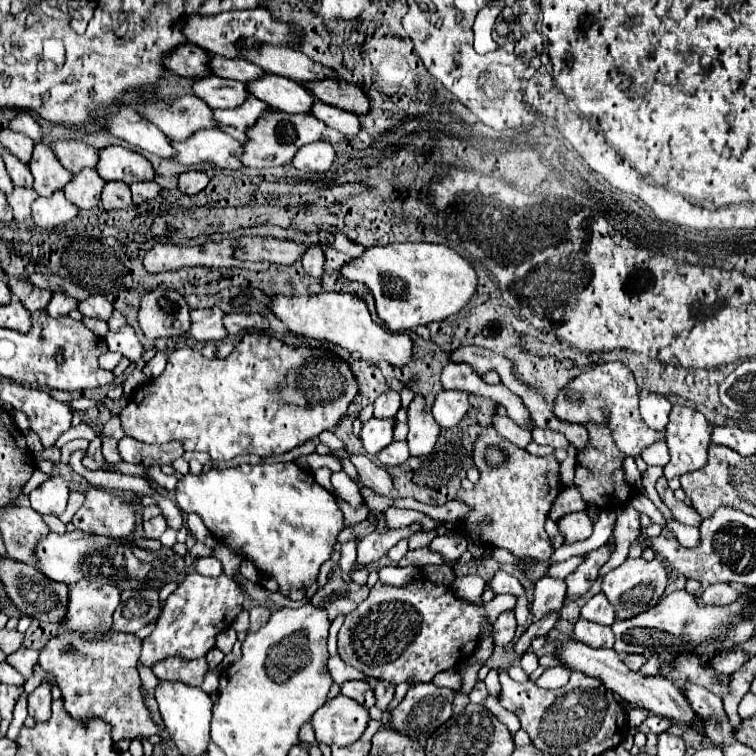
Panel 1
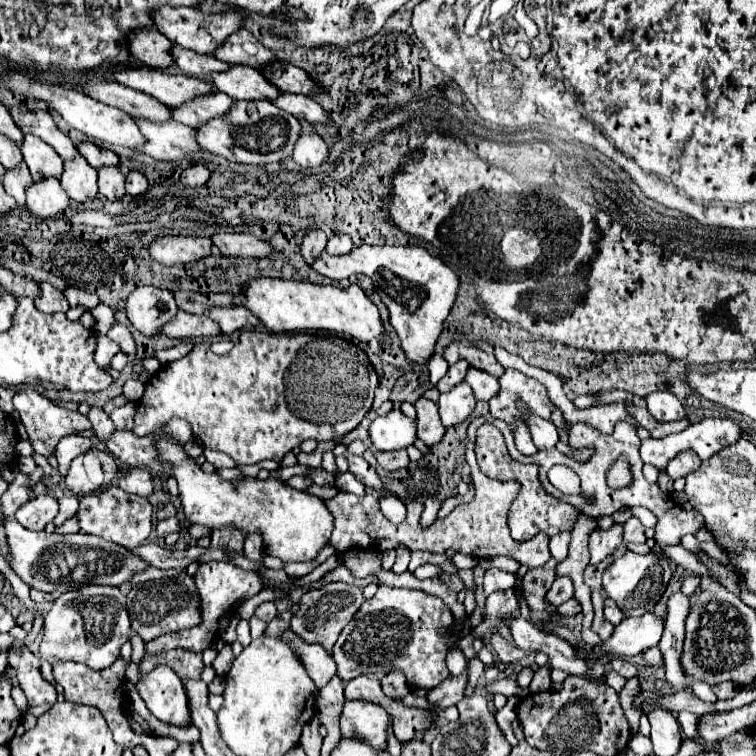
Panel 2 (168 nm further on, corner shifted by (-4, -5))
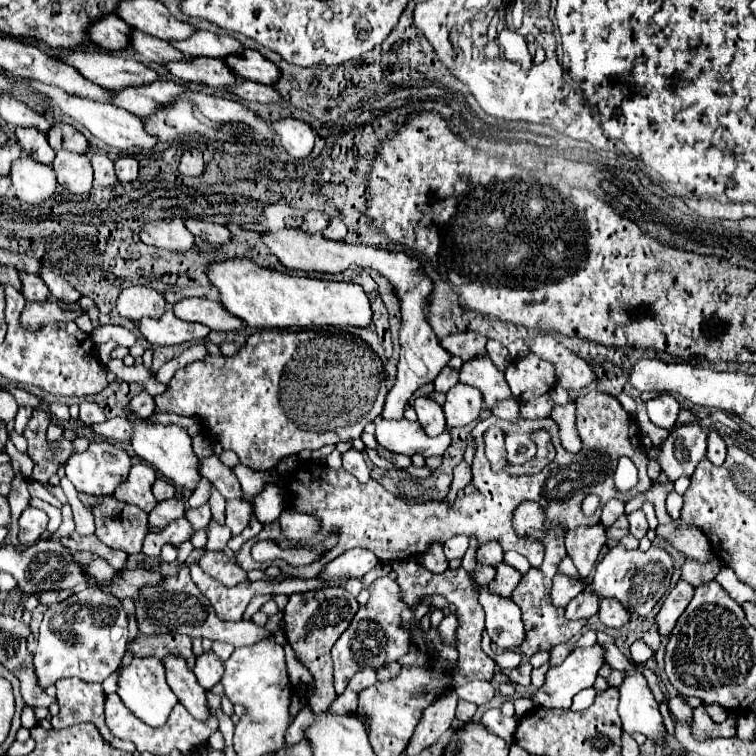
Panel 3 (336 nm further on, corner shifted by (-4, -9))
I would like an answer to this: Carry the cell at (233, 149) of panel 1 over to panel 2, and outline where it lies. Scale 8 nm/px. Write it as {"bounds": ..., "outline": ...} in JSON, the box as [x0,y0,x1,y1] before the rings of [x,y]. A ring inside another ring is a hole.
{"bounds":[133,117,199,161],"outline":[[[133,117],[133,121],[139,125],[139,131],[145,137],[145,143],[137,147],[139,153],[161,161],[177,161],[199,151],[193,127],[177,121],[149,121],[141,117]]]}

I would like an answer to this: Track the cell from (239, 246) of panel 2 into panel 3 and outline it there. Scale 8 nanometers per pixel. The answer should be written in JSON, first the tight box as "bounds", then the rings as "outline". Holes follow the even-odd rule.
{"bounds":[185,219,233,245],"outline":[[[187,219],[185,225],[195,235],[195,239],[211,243],[211,245],[225,245],[225,241],[229,241],[229,237],[233,237],[231,231],[223,225],[205,223],[205,221],[197,221],[197,219]]]}

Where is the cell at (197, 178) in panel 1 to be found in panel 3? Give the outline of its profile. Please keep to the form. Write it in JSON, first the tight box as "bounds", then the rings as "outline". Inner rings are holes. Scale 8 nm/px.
{"bounds":[179,149,205,177],"outline":[[[199,149],[193,151],[185,151],[181,157],[181,165],[179,165],[179,173],[185,177],[201,177],[205,171],[205,163],[203,163],[203,155]]]}

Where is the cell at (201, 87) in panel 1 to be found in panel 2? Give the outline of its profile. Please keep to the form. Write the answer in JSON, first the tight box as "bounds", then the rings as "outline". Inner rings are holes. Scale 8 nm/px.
{"bounds":[111,69,213,105],"outline":[[[121,69],[111,73],[111,79],[119,85],[137,89],[141,93],[147,93],[155,97],[157,101],[165,105],[181,105],[181,101],[187,101],[193,93],[207,93],[213,89],[211,83],[205,83],[197,77],[189,75],[169,75],[163,69]]]}

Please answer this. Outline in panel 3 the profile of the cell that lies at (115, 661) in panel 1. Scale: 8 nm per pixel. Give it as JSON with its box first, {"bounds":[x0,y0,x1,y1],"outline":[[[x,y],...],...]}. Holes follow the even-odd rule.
{"bounds":[51,679,135,753],"outline":[[[61,679],[55,683],[57,687],[57,701],[59,701],[59,715],[51,717],[53,729],[65,729],[77,723],[93,723],[97,725],[99,733],[107,743],[119,747],[123,751],[133,753],[135,745],[123,739],[113,737],[109,727],[105,725],[105,693],[101,683],[87,683],[81,679]]]}

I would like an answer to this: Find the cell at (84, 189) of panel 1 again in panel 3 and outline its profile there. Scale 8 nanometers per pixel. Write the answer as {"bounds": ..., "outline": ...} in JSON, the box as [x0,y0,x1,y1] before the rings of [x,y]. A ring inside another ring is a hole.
{"bounds":[53,151,93,195],"outline":[[[57,151],[57,157],[53,161],[53,171],[57,175],[59,185],[63,189],[67,189],[69,193],[85,195],[85,193],[91,191],[93,167],[89,165],[87,155]]]}

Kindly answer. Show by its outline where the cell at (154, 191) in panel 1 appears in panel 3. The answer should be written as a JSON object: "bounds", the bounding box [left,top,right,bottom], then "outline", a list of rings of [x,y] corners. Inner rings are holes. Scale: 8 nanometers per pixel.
{"bounds":[115,157,139,183],"outline":[[[121,157],[115,163],[115,173],[119,183],[131,183],[139,175],[139,163],[133,157]]]}

